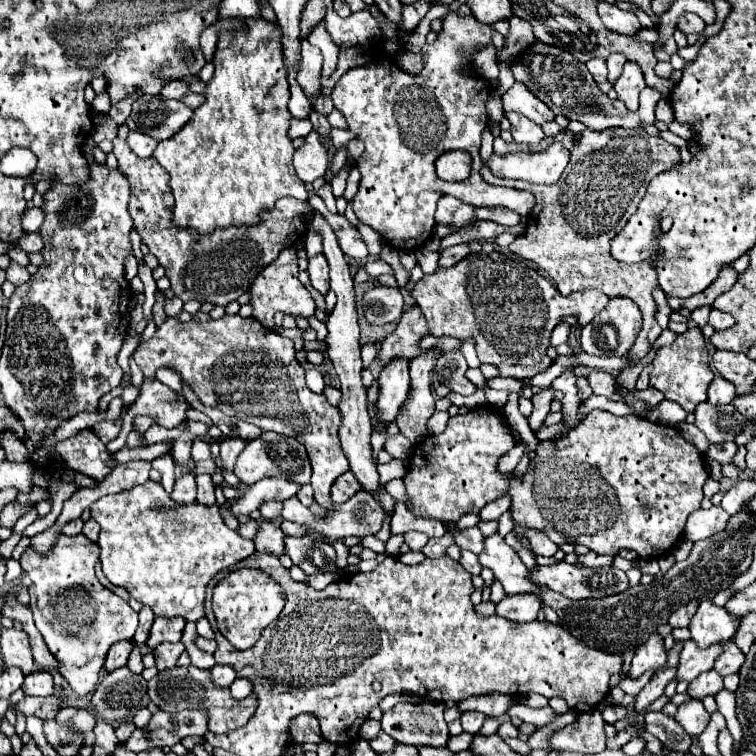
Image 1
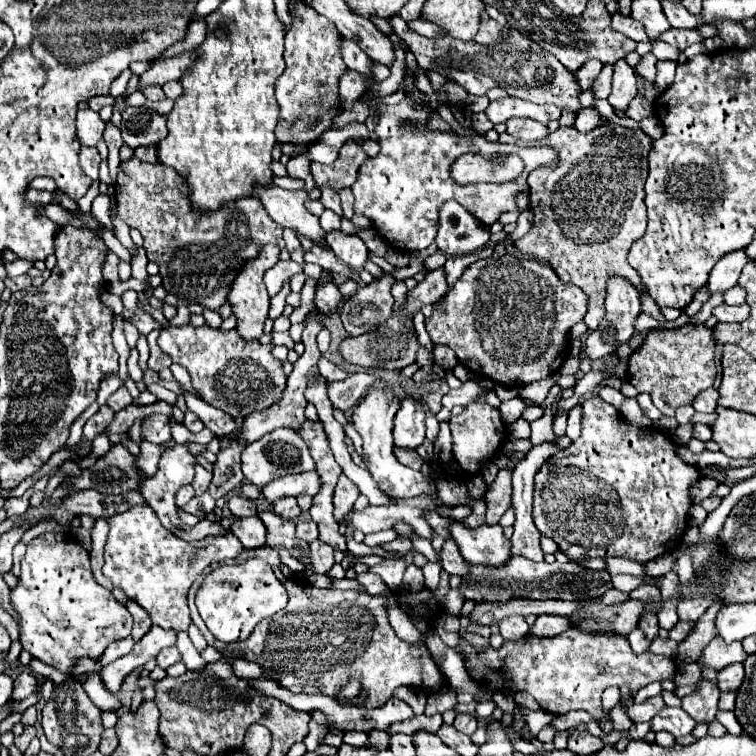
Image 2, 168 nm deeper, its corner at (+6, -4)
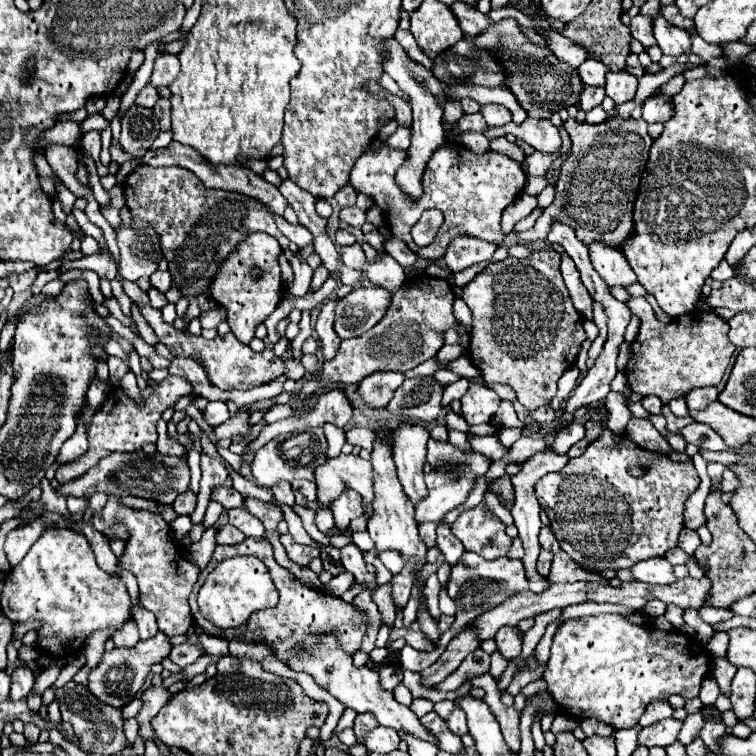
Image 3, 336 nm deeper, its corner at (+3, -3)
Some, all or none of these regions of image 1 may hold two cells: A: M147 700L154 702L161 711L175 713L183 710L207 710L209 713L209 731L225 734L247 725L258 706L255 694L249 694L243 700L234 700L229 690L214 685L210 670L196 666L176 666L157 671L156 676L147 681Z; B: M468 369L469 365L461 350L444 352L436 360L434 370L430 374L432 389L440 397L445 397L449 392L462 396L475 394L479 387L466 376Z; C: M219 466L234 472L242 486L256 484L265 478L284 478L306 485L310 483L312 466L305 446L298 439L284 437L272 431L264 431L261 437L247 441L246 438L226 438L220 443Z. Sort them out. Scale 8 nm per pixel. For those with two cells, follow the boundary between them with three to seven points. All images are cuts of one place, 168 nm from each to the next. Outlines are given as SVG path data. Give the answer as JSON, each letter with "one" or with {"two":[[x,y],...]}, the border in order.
{"A":"one","B":"one","C":{"two":[[247,441],[236,457],[233,464],[234,471]]}}

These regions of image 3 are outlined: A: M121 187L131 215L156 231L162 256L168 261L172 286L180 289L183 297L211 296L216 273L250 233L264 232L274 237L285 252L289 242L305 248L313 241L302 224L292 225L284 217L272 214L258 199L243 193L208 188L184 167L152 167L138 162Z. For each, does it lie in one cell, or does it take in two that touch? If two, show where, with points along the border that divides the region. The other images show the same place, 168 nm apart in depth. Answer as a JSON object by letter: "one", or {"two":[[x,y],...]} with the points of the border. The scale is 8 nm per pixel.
{"A":{"two":[[273,214],[272,216],[277,228],[289,241]]}}

